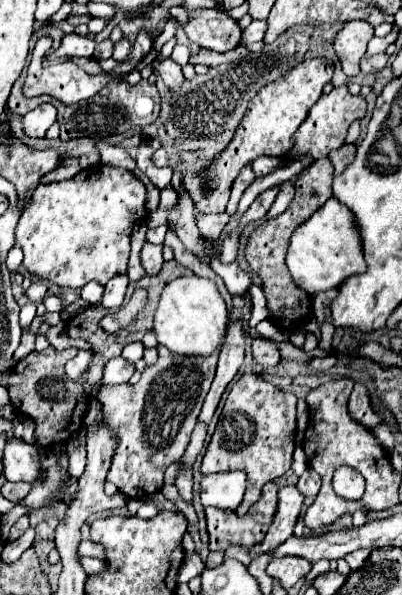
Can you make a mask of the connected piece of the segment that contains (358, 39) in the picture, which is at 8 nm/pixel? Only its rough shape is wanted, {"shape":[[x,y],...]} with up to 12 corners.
{"shape":[[348,21],[334,39],[334,51],[348,77],[360,73],[374,29]]}

